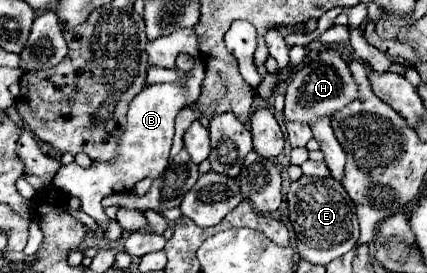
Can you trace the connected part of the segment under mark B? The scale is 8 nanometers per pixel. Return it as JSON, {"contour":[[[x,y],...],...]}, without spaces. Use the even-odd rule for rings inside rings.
{"contour":[[[196,56],[192,74],[186,74],[186,84],[180,82],[172,84],[150,84],[132,100],[128,108],[128,124],[120,136],[120,152],[111,162],[93,161],[88,170],[80,167],[76,162],[63,165],[56,172],[52,184],[64,190],[70,196],[78,196],[82,200],[82,210],[92,216],[100,226],[102,236],[106,236],[109,218],[101,205],[102,198],[110,196],[112,192],[126,192],[132,190],[136,182],[144,178],[158,178],[162,170],[168,166],[170,160],[170,146],[174,136],[174,118],[186,106],[194,104],[200,96],[200,82],[204,78],[204,62]]]}

